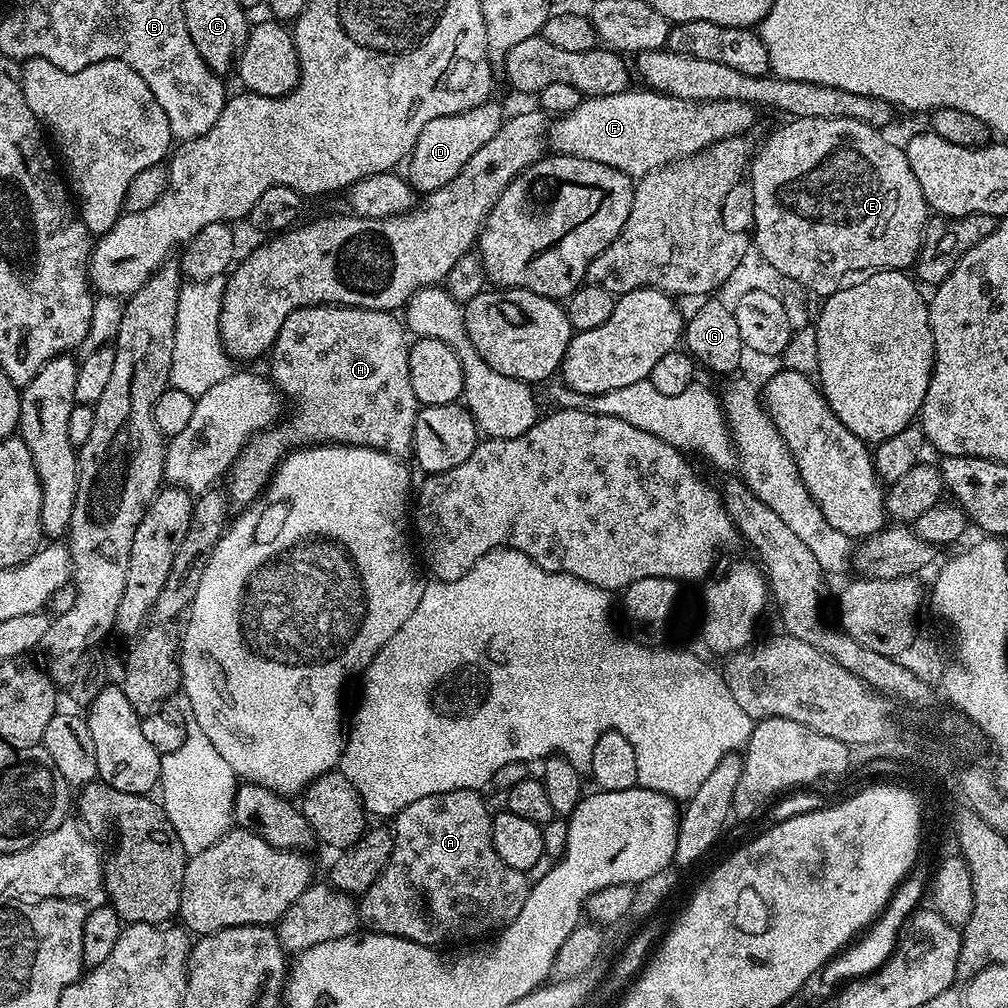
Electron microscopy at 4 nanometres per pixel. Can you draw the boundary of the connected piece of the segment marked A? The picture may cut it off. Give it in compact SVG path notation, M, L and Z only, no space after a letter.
M471 788L430 794L410 802L394 817L394 850L377 880L359 897L360 919L365 929L387 936L401 936L419 944L444 946L447 940L491 937L522 914L528 897L528 877L506 866L494 850L493 813L488 812L479 791Z

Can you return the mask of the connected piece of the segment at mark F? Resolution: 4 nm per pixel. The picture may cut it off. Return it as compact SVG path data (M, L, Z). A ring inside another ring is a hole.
M625 90L609 96L581 99L577 108L570 110L564 116L555 117L551 121L546 137L551 151L561 156L577 156L594 162L602 162L602 166L610 166L622 174L639 178L662 166L681 160L684 156L692 156L695 152L701 152L714 142L747 133L749 131L747 128L756 120L757 109L746 102L683 100L651 90L632 91Z

